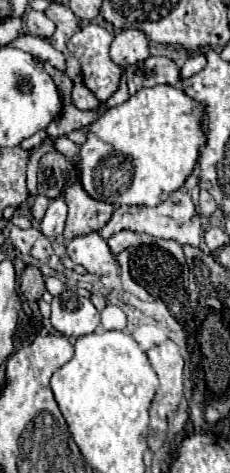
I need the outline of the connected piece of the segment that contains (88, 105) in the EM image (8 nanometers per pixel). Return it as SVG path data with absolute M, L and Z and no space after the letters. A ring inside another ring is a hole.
M76 81L74 83L74 89L72 89L72 103L82 109L82 111L90 111L90 109L96 109L100 105L100 101L92 95L92 91L88 91L84 87L84 83Z

